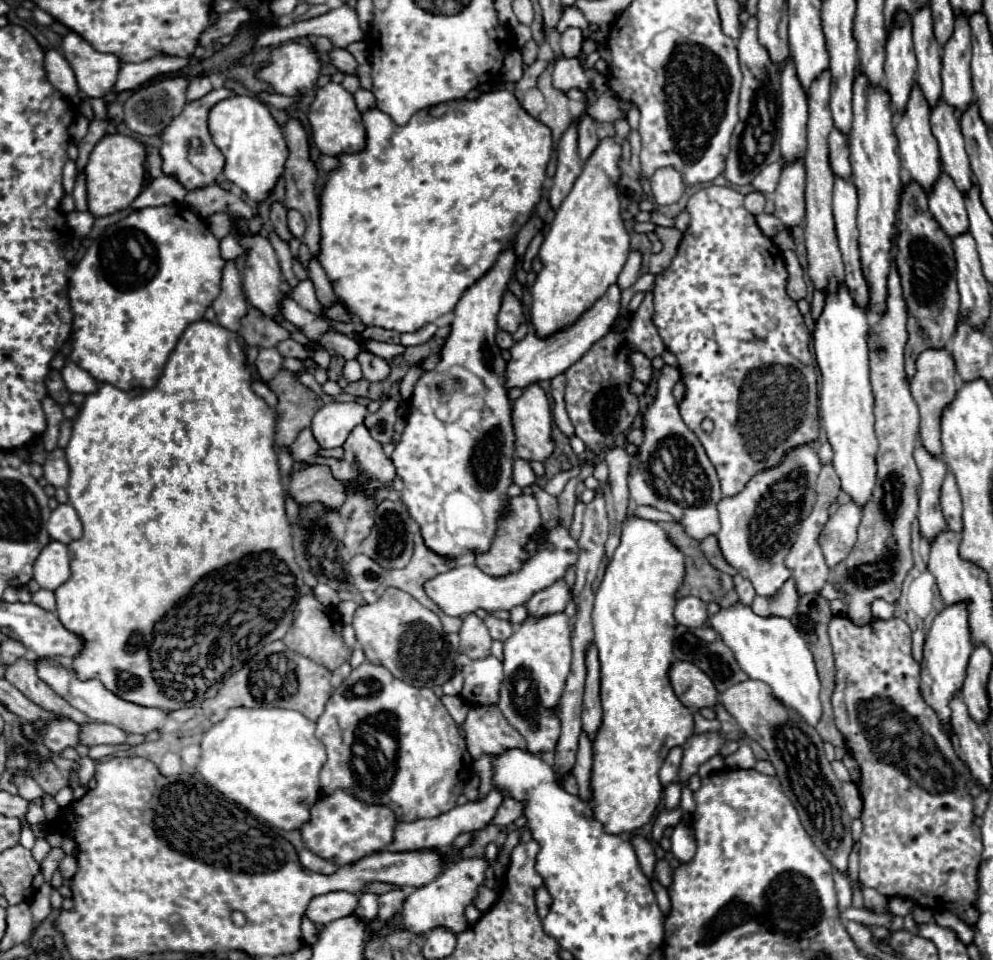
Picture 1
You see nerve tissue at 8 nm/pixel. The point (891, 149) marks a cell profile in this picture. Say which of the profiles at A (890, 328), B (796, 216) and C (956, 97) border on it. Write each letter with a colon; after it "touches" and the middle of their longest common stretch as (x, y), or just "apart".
A: touches (887, 291)
B: apart
C: apart

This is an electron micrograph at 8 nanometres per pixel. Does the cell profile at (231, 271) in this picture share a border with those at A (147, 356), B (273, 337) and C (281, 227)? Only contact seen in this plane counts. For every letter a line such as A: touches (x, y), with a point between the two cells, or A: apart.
A: touches (220, 283)
B: touches (242, 318)
C: apart

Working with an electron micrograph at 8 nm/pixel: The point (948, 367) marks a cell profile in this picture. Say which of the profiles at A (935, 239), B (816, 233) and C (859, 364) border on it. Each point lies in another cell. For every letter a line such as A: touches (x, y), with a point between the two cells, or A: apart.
A: touches (919, 354)
B: apart
C: apart

